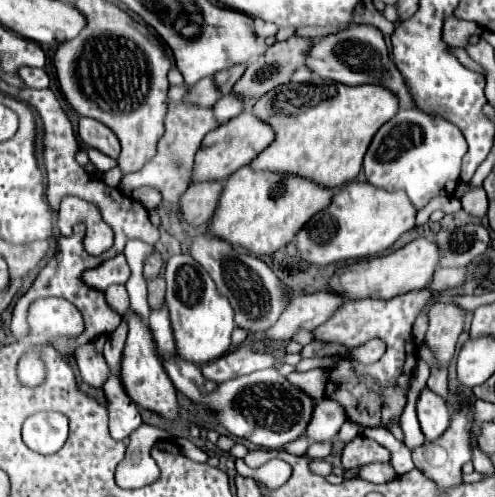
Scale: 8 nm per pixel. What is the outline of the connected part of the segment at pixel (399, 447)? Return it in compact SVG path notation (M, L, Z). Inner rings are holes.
M365 428L363 430L363 436L373 438L377 442L383 442L383 446L391 450L391 466L395 468L395 472L399 476L415 468L413 466L413 460L411 460L411 450L403 442L399 442L393 434L389 434L387 430L381 430L381 428Z

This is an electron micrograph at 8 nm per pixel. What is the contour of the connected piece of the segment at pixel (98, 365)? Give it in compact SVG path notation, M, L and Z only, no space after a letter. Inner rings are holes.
M85 344L75 352L75 360L79 372L83 374L83 382L93 388L103 388L111 370L102 354L95 352L93 344Z

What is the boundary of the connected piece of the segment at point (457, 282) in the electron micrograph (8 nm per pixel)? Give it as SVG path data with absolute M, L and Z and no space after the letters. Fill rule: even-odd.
M437 268L433 274L433 280L429 282L429 290L433 292L445 292L459 288L467 276L465 268Z

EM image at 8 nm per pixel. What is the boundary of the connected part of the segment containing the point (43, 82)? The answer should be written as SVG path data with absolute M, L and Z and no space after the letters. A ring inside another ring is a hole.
M25 66L25 68L19 68L17 74L21 76L21 80L31 86L31 88L47 88L49 86L49 76L45 74L43 68L31 68L31 66Z

